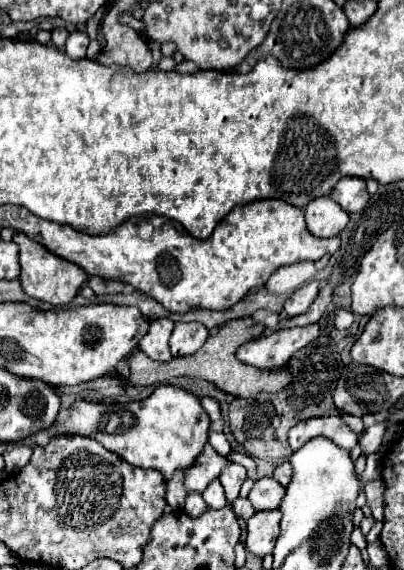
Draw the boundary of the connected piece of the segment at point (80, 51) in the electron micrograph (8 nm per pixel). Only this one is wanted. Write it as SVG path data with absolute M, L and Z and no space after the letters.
M74 30L68 40L66 40L66 54L72 58L72 60L82 60L86 58L86 48L88 48L88 34L86 32L80 32L80 30Z

